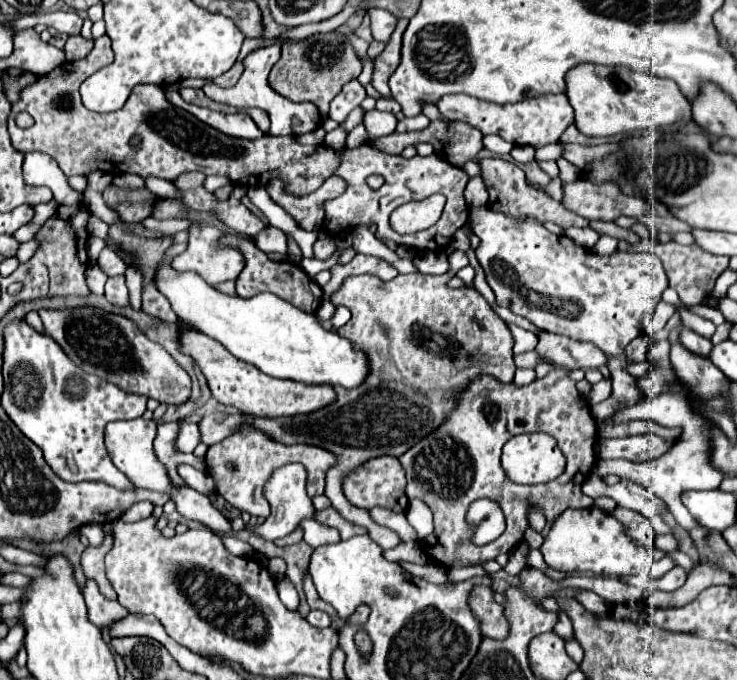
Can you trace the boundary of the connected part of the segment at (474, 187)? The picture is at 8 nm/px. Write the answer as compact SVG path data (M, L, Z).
M477 176L477 178L469 178L467 188L465 188L465 200L469 206L485 206L489 200L485 182Z

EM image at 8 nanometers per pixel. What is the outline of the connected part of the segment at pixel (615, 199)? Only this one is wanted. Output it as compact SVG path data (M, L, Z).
M581 176L577 182L565 184L563 206L583 218L605 222L613 222L619 216L638 219L652 211L650 203L640 197L621 194L613 184L595 186Z

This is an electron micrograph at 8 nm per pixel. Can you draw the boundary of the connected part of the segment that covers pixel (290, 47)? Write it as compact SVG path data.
M339 32L327 34L313 34L309 40L285 42L281 46L281 58L271 68L269 86L289 98L291 102L313 102L323 118L327 118L331 100L341 92L343 84L355 80L363 70L363 64L355 52L355 48L345 40Z

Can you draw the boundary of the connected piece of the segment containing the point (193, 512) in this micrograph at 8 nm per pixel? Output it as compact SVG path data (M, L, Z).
M183 488L183 490L171 490L171 500L177 502L177 512L183 514L185 518L199 520L201 524L217 532L231 532L229 520L223 514L219 514L219 510L211 504L207 494Z

